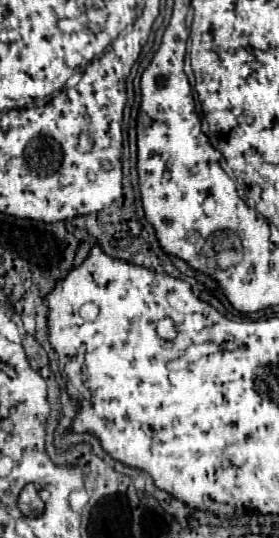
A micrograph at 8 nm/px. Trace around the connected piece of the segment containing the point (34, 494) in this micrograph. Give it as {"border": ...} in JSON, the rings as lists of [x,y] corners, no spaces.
{"border":[[[27,485],[21,495],[19,495],[19,501],[17,501],[21,513],[27,517],[27,513],[31,513],[31,519],[35,519],[35,513],[43,513],[45,511],[45,503],[41,501],[39,497],[39,491],[35,485]]]}

